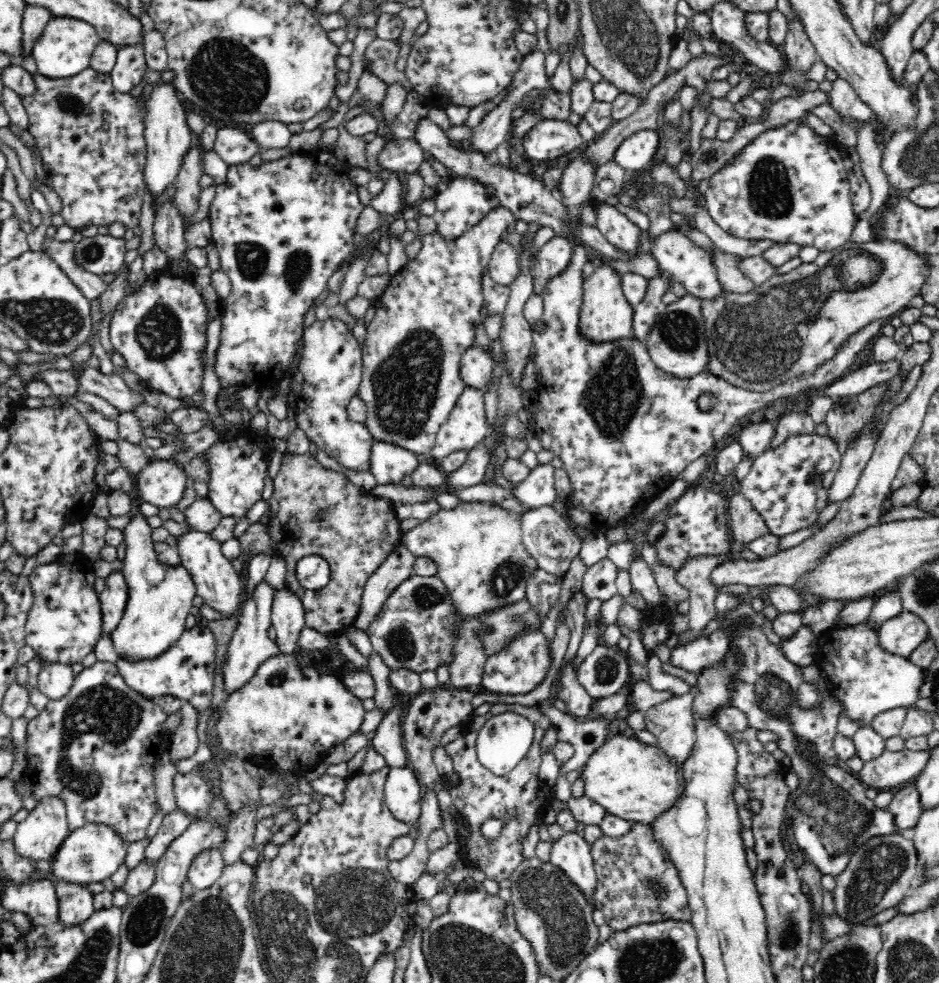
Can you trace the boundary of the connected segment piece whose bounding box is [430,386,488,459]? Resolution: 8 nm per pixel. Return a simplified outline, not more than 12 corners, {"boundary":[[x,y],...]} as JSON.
{"boundary":[[466,387],[430,456],[471,450],[488,434],[484,392]]}

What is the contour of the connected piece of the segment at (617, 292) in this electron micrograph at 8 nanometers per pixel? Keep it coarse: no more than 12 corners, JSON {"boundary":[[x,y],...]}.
{"boundary":[[608,262],[583,282],[580,335],[630,339],[633,306]]}

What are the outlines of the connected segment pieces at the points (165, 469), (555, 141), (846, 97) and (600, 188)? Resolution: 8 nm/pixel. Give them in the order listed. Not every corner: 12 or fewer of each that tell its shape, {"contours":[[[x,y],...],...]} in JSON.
{"contours":[[[152,458],[134,476],[138,502],[178,504],[183,467]],[[541,119],[522,139],[530,160],[576,154],[577,126]],[[837,79],[832,103],[840,116],[868,121],[872,110],[851,84]],[[610,160],[597,168],[591,204],[619,194],[626,169]]]}

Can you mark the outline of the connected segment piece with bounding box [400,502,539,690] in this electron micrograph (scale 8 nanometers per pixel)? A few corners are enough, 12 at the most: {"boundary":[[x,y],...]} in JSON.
{"boundary":[[441,509],[400,545],[450,594],[444,689],[480,689],[482,618],[524,602],[539,567],[520,514]]}

